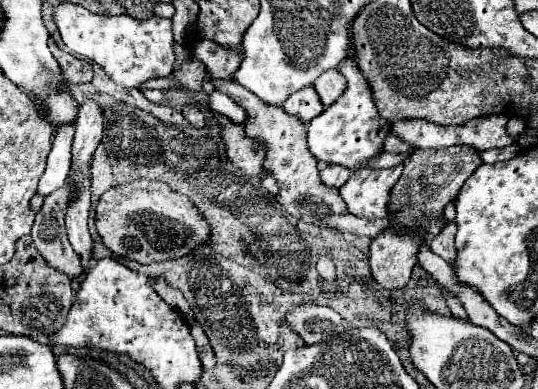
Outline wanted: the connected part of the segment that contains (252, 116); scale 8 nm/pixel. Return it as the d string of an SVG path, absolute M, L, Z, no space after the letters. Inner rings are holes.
M212 81L212 83L216 85L216 91L226 93L240 107L246 109L248 113L248 119L244 123L246 137L254 137L260 143L260 147L264 149L262 167L276 179L278 193L274 197L286 209L288 215L304 223L322 227L322 229L334 229L340 233L352 233L352 235L370 237L370 239L392 225L390 219L372 219L370 221L370 219L358 219L350 215L338 189L322 185L320 175L318 175L318 161L314 159L306 143L306 125L298 117L288 115L280 105L268 105L260 101L254 93L250 93L236 81Z

